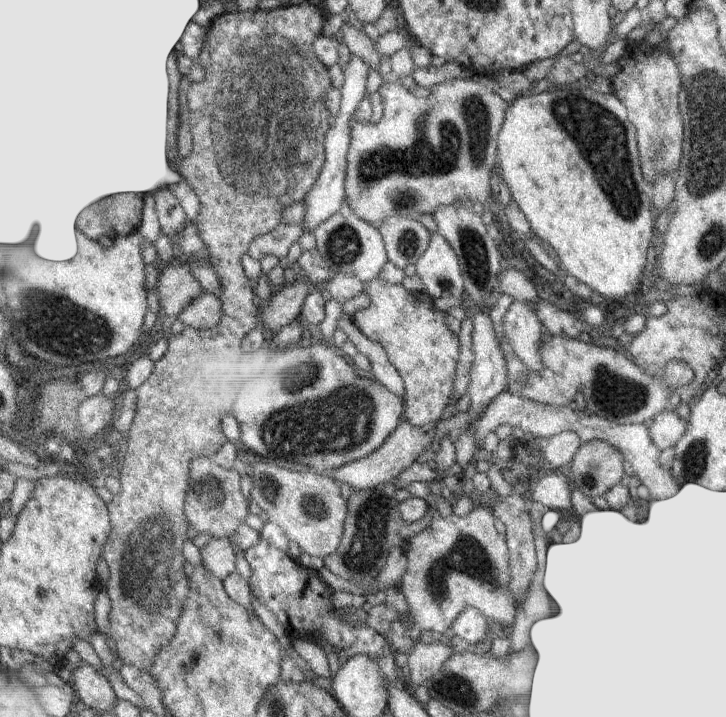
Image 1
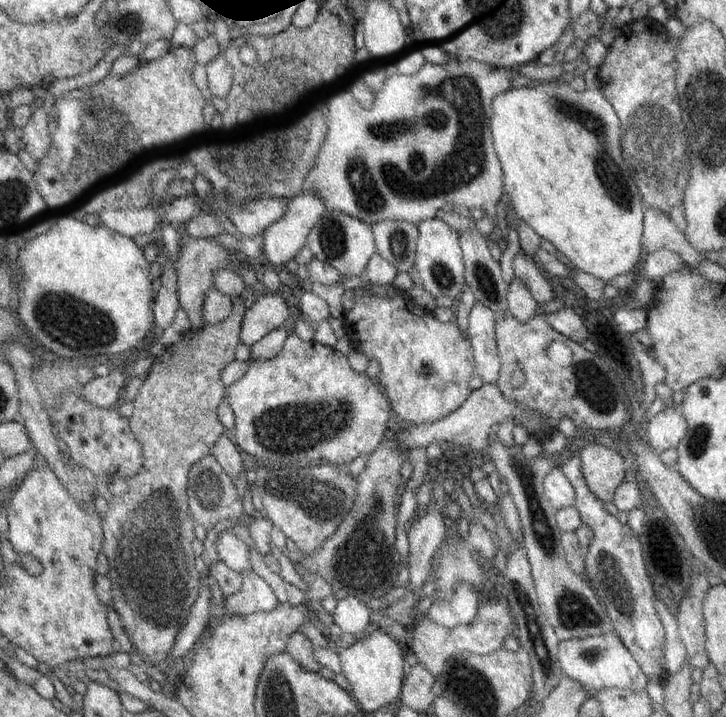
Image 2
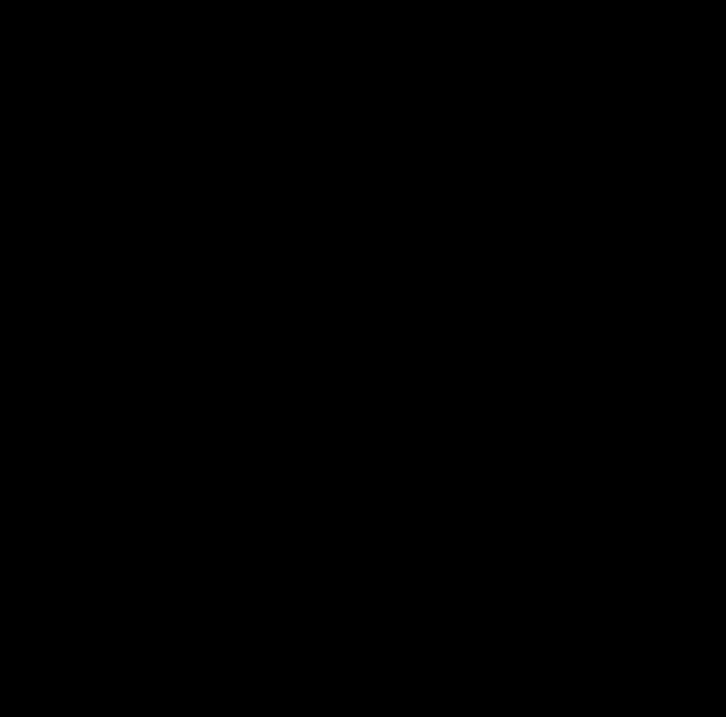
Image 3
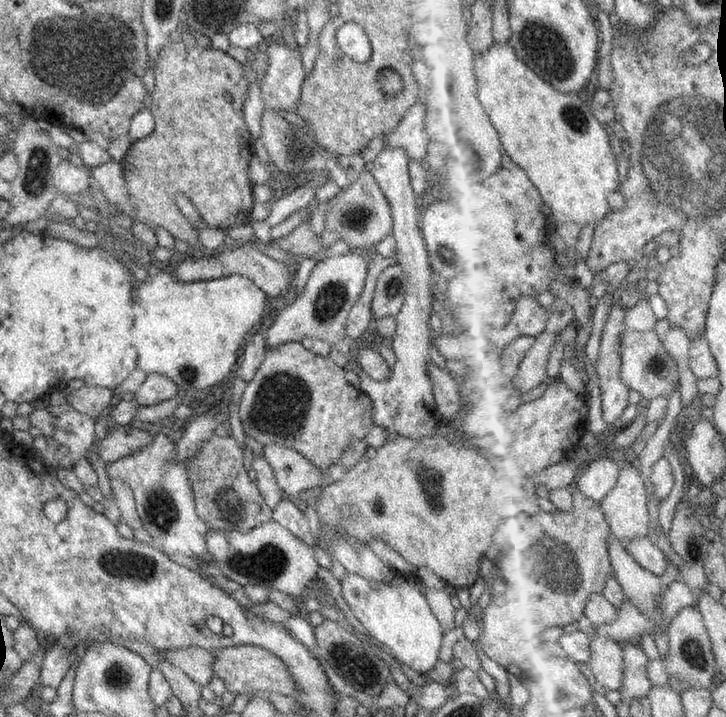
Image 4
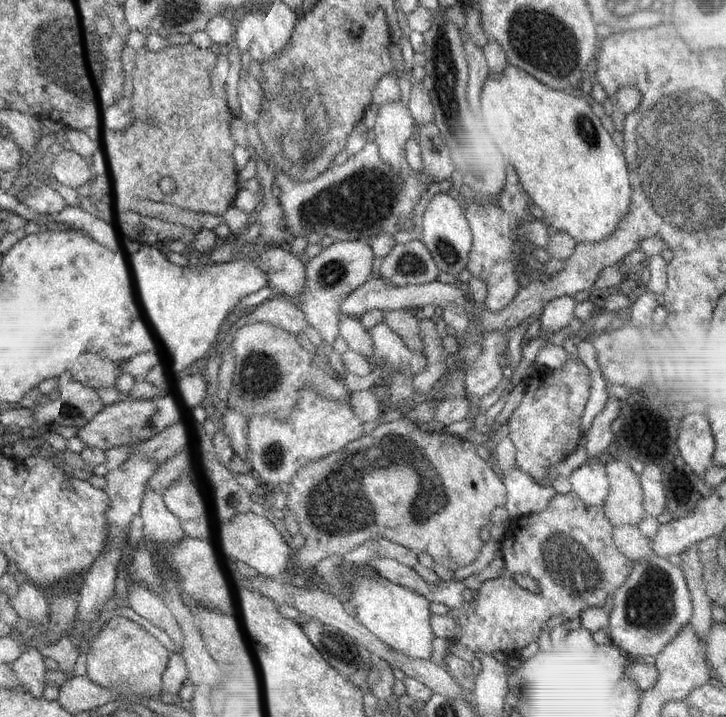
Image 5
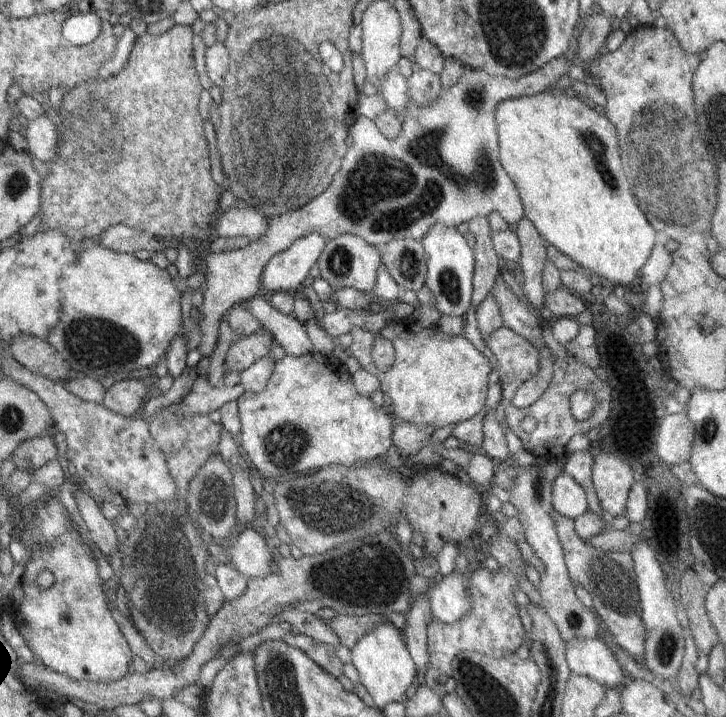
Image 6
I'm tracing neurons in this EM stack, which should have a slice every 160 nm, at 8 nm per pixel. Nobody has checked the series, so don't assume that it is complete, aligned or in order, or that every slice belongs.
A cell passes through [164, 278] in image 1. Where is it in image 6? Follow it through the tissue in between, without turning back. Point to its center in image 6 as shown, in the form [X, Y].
[446, 168]

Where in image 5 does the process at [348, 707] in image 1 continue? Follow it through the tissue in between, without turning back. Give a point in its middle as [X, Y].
[402, 617]

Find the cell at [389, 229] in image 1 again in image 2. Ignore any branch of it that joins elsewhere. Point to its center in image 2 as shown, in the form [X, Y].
[395, 241]

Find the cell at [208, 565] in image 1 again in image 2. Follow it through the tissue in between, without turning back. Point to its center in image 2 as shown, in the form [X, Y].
[232, 550]

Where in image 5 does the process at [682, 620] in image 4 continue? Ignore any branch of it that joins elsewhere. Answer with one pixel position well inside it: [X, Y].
[682, 665]

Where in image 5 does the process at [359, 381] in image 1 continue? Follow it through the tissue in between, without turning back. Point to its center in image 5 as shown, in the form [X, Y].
[277, 449]

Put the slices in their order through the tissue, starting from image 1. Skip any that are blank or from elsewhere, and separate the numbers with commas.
1, 2, 6, 5, 4

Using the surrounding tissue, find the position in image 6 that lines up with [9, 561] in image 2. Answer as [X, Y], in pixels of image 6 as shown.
[15, 571]

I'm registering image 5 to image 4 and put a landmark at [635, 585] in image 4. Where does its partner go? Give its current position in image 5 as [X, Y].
[637, 585]

